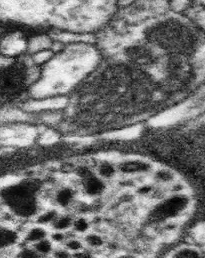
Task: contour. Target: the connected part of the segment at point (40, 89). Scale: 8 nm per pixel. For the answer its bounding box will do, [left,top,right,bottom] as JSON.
[27,42,101,99]

